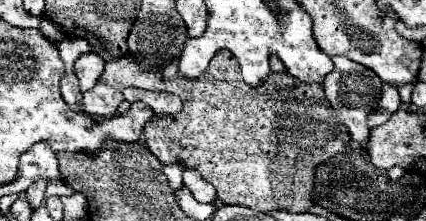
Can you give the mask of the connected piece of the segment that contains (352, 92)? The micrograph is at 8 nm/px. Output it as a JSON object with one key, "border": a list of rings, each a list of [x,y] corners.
{"border":[[[334,57],[334,67],[340,71],[332,71],[324,79],[324,91],[326,99],[330,101],[332,109],[338,113],[338,119],[348,127],[352,137],[352,149],[364,149],[370,137],[368,117],[378,111],[380,99],[382,99],[382,81],[376,77],[374,71],[366,67],[358,67],[358,63],[346,59],[346,57]]]}

